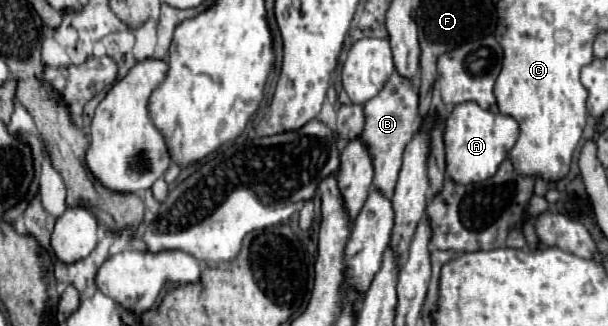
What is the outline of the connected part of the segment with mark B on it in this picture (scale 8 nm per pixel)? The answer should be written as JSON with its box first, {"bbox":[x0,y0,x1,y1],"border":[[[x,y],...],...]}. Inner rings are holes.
{"bbox":[361,72,421,198],"border":[[[397,72],[391,74],[385,88],[371,100],[363,104],[365,112],[365,128],[361,132],[361,142],[369,148],[369,154],[373,158],[373,188],[379,190],[385,198],[393,196],[397,176],[401,170],[401,160],[405,152],[405,144],[413,140],[413,132],[421,126],[419,112],[417,112],[419,96],[413,88],[413,82],[407,78],[401,78]]]}

